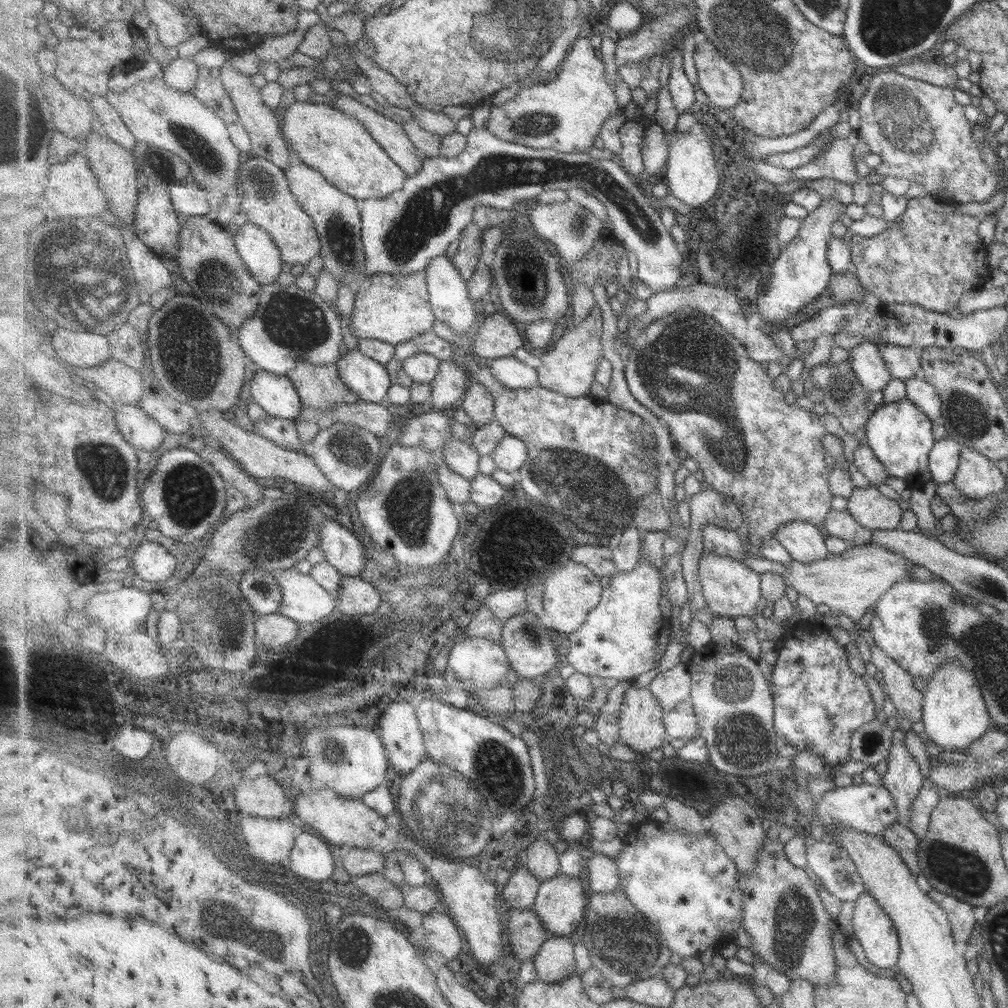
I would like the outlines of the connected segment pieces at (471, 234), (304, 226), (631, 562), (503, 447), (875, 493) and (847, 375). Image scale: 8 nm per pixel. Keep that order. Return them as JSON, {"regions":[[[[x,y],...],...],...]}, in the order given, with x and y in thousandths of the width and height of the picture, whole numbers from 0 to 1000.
{"regions":[[[[468,220],[459,230],[455,238],[455,245],[448,256],[448,261],[455,272],[464,279],[472,269],[477,250],[477,234],[479,230]]],[[[247,156],[238,168],[238,189],[234,204],[241,209],[245,220],[265,227],[280,251],[280,257],[288,264],[307,262],[319,249],[319,238],[313,226],[311,215],[297,202],[282,168],[268,159]]],[[[631,522],[622,525],[616,532],[614,540],[606,546],[608,548],[608,558],[612,562],[613,569],[620,569],[630,564],[634,555],[636,555],[636,537],[639,537],[640,529]]],[[[503,432],[488,450],[494,465],[513,472],[521,459],[524,459],[526,446],[515,434]]],[[[869,482],[850,483],[840,497],[840,506],[857,524],[865,528],[893,525],[896,504],[888,496],[877,492]]],[[[842,357],[830,361],[814,360],[806,366],[804,375],[811,381],[813,389],[817,392],[815,400],[819,404],[819,409],[826,411],[832,417],[836,427],[844,431],[852,438],[857,438],[860,420],[866,412],[866,409],[860,405],[864,391],[852,377]]]]}

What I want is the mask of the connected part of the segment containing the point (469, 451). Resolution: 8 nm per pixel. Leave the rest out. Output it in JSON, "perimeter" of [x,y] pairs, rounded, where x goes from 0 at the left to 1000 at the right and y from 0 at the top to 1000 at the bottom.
{"perimeter":[[[446,435],[440,444],[438,444],[442,452],[442,460],[453,470],[471,476],[476,470],[478,450],[469,442],[461,439],[461,435]]]}

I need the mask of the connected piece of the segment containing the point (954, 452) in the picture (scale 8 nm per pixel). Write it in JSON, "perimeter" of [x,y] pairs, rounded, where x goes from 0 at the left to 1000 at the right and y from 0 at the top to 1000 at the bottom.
{"perimeter":[[[940,434],[927,438],[927,442],[922,448],[921,467],[929,480],[938,480],[946,474],[953,442],[954,440]]]}

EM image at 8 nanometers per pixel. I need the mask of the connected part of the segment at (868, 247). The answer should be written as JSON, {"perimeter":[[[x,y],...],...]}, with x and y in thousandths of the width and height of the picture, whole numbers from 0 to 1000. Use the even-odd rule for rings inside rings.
{"perimeter":[[[924,194],[910,195],[901,199],[899,212],[893,214],[889,219],[895,220],[895,225],[881,226],[878,230],[871,232],[870,234],[860,236],[854,233],[846,233],[844,235],[843,247],[845,248],[845,257],[847,267],[853,276],[854,282],[864,291],[867,292],[875,301],[883,303],[884,301],[890,302],[902,302],[906,304],[912,304],[918,308],[924,310],[930,310],[934,312],[944,313],[947,309],[949,299],[956,290],[963,290],[966,287],[971,287],[973,284],[979,283],[982,280],[983,266],[979,262],[978,244],[974,238],[969,236],[968,230],[970,222],[972,221],[971,214],[962,214],[954,212],[950,209],[950,204],[943,204],[943,202],[938,202],[938,199],[929,199]]]}

